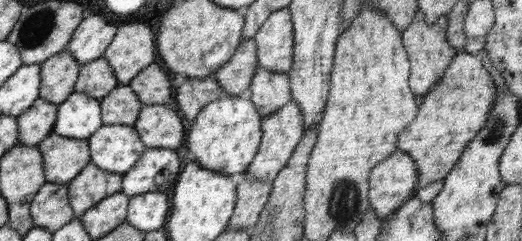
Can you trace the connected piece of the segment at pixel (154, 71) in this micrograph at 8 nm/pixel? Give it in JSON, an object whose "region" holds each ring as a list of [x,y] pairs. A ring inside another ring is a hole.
{"region":[[[152,62],[132,79],[129,86],[146,106],[167,104],[170,97],[174,95],[174,87],[171,83],[172,75]]]}

